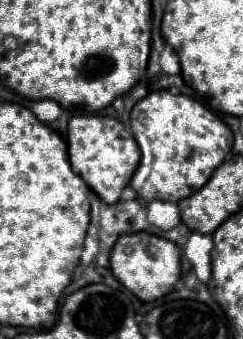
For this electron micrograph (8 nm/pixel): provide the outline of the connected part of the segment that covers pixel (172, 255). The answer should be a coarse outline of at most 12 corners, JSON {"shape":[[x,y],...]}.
{"shape":[[140,231],[120,235],[112,275],[156,301],[180,279],[178,247]]}

